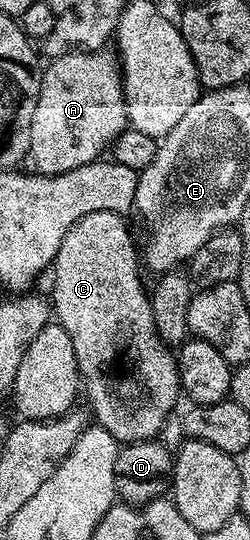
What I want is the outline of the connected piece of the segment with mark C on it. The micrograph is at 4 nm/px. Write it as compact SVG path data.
M99 211L98 213L86 213L86 217L82 217L82 221L75 223L70 229L70 233L66 233L66 237L62 237L62 245L56 254L54 270L57 273L57 281L55 281L54 291L50 295L51 302L54 304L55 322L60 323L62 329L66 329L66 333L70 333L70 341L74 341L74 353L78 359L82 391L85 396L88 394L89 405L87 404L87 406L90 408L95 422L106 428L120 445L157 438L161 434L164 423L177 410L175 409L176 402L182 399L178 359L173 348L164 343L162 337L158 337L158 329L154 323L154 313L152 312L152 300L146 287L144 291L144 283L140 280L142 263L138 258L138 243L132 240L132 231L128 228L128 221L125 216L113 211Z

